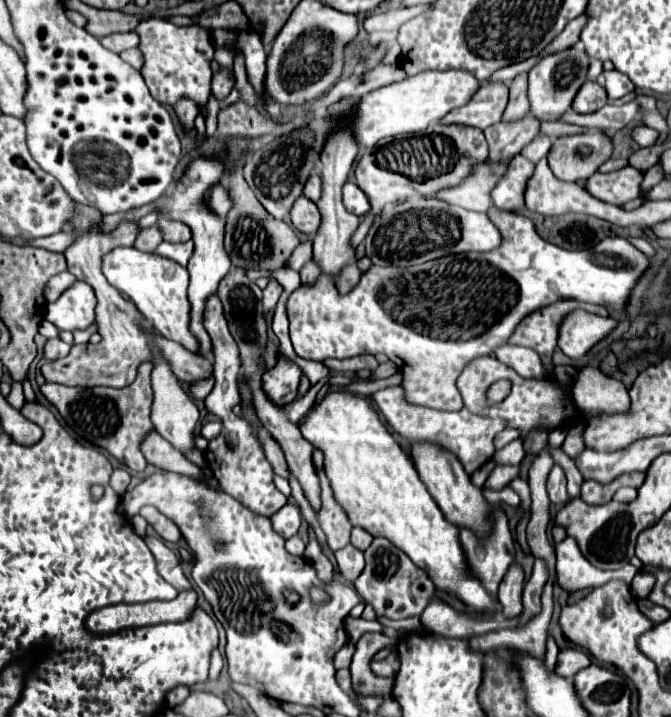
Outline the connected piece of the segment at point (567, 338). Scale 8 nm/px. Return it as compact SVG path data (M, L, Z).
M575 310L569 316L565 316L559 328L559 348L565 356L579 360L595 344L607 338L615 330L615 326L615 318L601 318L585 310Z

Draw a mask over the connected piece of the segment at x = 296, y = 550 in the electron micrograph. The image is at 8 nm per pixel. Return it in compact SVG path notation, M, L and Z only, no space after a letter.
M293 536L285 542L285 548L287 552L291 552L294 556L303 556L303 550L305 550L305 542L299 538L299 536Z

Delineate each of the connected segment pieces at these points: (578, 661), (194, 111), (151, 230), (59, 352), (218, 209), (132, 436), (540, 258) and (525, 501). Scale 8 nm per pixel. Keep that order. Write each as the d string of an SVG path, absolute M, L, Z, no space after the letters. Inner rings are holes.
M569 646L569 648L563 648L559 652L559 658L557 658L557 668L555 672L559 676L569 676L573 678L581 668L587 668L591 664L591 658L589 654L579 648L579 646Z
M181 98L177 104L173 104L173 110L177 112L177 116L179 116L179 120L183 122L185 128L193 128L193 122L199 114L199 106L193 100Z
M149 226L145 230L141 230L141 234L137 236L137 242L135 242L135 248L137 250L143 250L143 252L153 252L163 240L163 232L159 226Z
M61 338L47 340L47 344L45 344L45 358L47 360L55 360L55 358L61 358L61 356L67 356L69 350L71 350L71 346L65 344Z
M219 182L211 192L209 192L209 196L207 196L207 206L211 208L211 210L215 210L215 214L219 216L219 218L225 218L227 216L227 212L229 212L229 204L231 200L229 200L229 196L227 196L227 192L225 192L225 182Z
M143 362L139 366L137 378L127 388L69 388L61 384L43 384L43 396L59 410L63 420L75 430L77 436L89 440L91 444L107 450L115 456L121 464L129 470L143 472L147 468L147 460L141 452L141 442L153 432L151 424L151 402L153 402L153 388L151 388L151 370L153 362Z
M489 208L487 214L503 236L503 244L497 250L451 254L411 268L371 266L347 296L339 296L335 284L327 280L327 276L319 276L311 288L301 286L295 290L287 302L289 334L295 352L301 358L319 362L327 358L353 358L359 354L383 352L389 360L399 362L409 402L453 412L463 408L455 380L465 364L505 346L525 316L559 300L579 300L623 312L627 310L635 284L651 266L649 258L625 238L607 238L591 250L571 252L541 240L533 222L525 216L497 208ZM535 240L541 240L541 252L535 250Z
M519 477L511 481L508 486L511 486L519 494L521 498L520 507L528 511L531 505L531 492L528 482Z

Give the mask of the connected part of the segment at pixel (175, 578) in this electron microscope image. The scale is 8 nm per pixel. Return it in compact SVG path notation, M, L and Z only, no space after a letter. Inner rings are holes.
M147 536L145 538L149 550L153 552L155 560L157 560L157 570L159 574L177 590L191 590L193 584L189 578L185 578L183 570L181 570L181 560L177 558L177 554L159 538L159 536Z

